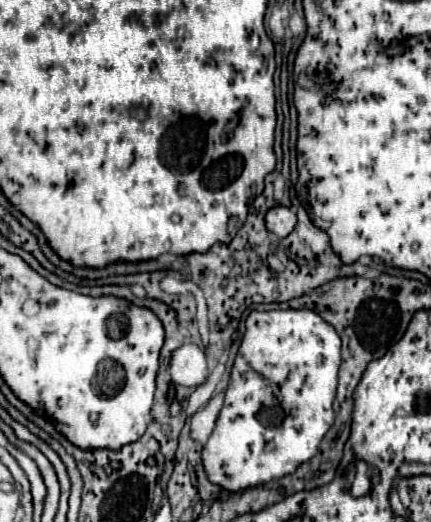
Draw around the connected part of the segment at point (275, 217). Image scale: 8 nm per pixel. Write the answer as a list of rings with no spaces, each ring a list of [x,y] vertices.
[[[273,206],[267,212],[265,222],[267,222],[269,232],[273,232],[279,238],[285,238],[285,236],[289,236],[293,232],[293,228],[297,224],[297,216],[287,206]]]

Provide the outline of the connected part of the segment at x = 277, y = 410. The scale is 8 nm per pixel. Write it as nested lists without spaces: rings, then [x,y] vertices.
[[[253,310],[247,316],[247,332],[243,336],[239,354],[237,354],[233,370],[231,370],[231,382],[229,382],[229,388],[225,392],[225,404],[223,404],[223,408],[219,412],[217,426],[215,426],[213,434],[209,436],[209,440],[203,446],[203,466],[205,466],[205,472],[209,474],[209,480],[213,484],[217,484],[217,486],[223,486],[225,490],[239,492],[239,490],[245,490],[245,488],[251,488],[251,486],[259,486],[259,484],[267,484],[271,480],[283,478],[283,476],[295,472],[299,464],[307,462],[317,452],[317,446],[319,446],[321,438],[325,436],[325,432],[333,426],[333,408],[331,408],[331,404],[333,404],[335,390],[337,390],[339,364],[341,364],[341,340],[339,340],[339,334],[331,324],[327,324],[321,316],[317,316],[317,312],[313,312],[313,310],[271,310],[271,312]]]

